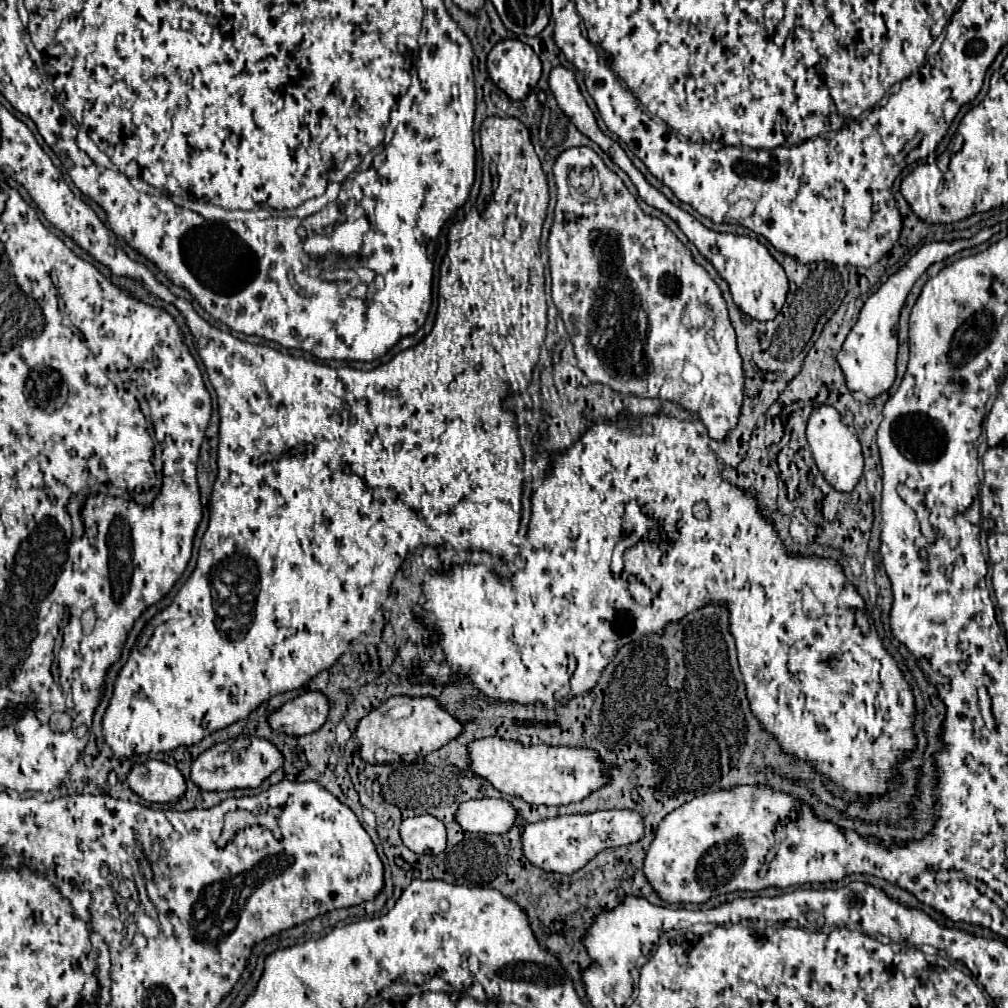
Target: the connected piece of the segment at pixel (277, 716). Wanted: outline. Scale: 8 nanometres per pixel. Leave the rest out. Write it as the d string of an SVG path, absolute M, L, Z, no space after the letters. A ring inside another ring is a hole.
M308 691L272 713L268 723L278 733L298 737L318 731L324 725L328 713L330 699L326 699L326 695L322 695L320 691Z

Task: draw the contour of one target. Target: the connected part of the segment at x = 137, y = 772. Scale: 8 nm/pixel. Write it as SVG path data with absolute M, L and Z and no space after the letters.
M150 759L150 771L144 765L128 773L130 789L150 803L178 803L186 793L186 779L178 767Z

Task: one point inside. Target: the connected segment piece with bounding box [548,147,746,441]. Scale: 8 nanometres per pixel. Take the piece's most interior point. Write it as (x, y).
(685, 351)

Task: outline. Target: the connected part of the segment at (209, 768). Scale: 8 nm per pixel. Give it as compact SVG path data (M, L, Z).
M252 737L252 745L242 751L234 751L230 743L216 743L204 751L192 763L190 779L204 791L232 791L232 789L254 789L260 787L266 777L282 767L282 753L268 739Z

